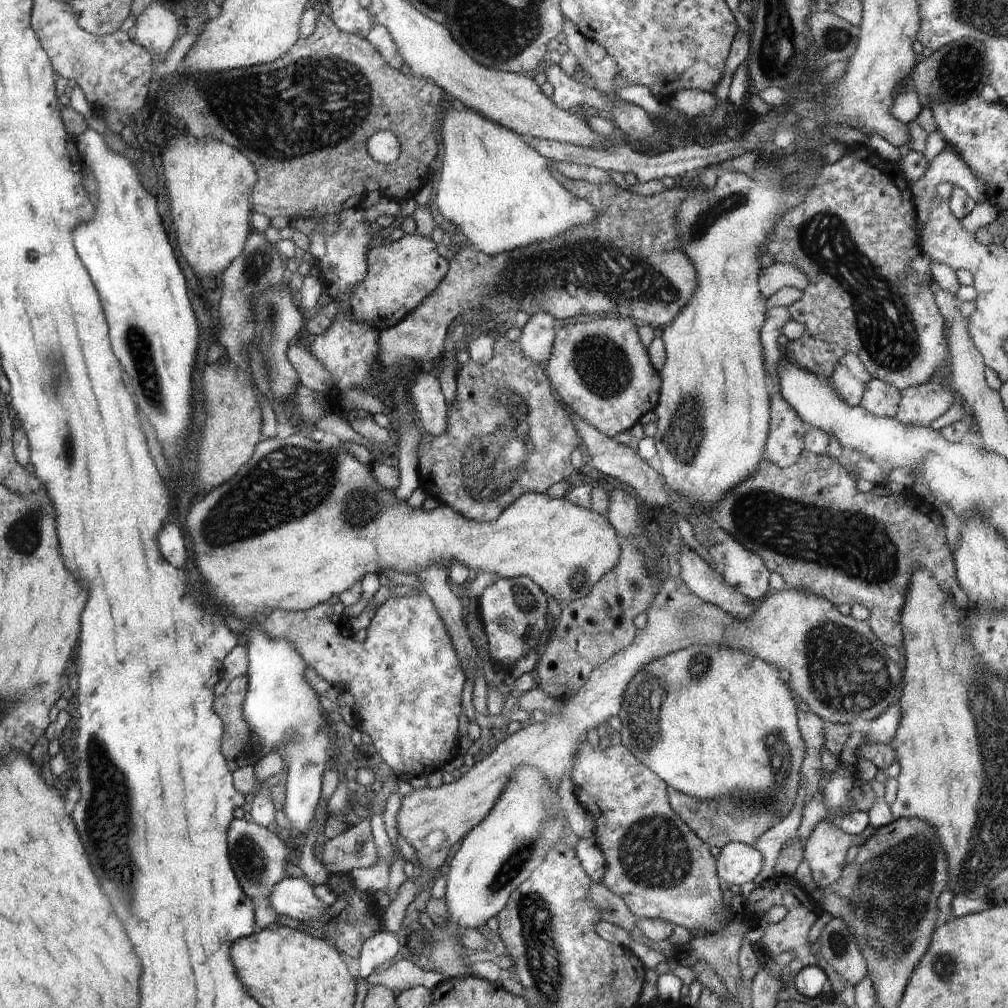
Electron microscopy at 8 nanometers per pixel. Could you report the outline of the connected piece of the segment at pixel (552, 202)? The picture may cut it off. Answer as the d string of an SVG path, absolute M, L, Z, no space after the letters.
M463 107L460 110L450 108L441 115L440 134L442 134L442 144L444 145L444 158L442 158L442 170L440 170L440 178L435 183L433 191L433 200L438 206L438 211L446 218L448 224L456 229L464 240L476 246L480 252L490 256L504 254L504 252L512 252L512 248L522 248L528 244L540 244L542 240L556 240L556 236L564 236L564 232L570 232L572 228L584 228L586 224L592 224L596 220L596 208L592 204L588 204L586 200L576 198L571 192L568 192L562 186L548 169L547 158L544 158L539 152L536 152L530 144L526 144L520 135L513 130L508 130L500 124L480 116L478 112L474 112L471 108Z

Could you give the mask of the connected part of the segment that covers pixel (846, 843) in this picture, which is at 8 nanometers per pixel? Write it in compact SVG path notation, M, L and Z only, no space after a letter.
M820 821L804 845L804 861L810 866L812 880L825 889L840 876L846 862L846 852L859 845L859 836L846 834L835 823Z

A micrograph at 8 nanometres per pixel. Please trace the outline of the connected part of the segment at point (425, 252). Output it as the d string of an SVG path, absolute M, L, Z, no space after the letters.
M416 231L397 241L388 240L369 249L367 274L360 284L352 288L352 292L348 292L348 308L352 310L352 316L379 331L405 320L409 312L416 310L424 298L436 290L449 269L449 259L440 256L436 246L431 238L420 236Z

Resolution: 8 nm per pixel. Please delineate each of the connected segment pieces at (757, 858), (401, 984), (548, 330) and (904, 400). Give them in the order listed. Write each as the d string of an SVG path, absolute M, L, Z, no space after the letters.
M738 842L723 846L720 856L715 860L720 881L742 886L744 882L752 882L760 874L764 856L758 848Z
M402 959L390 963L386 970L373 972L366 981L368 990L374 986L385 986L388 990L402 992L418 985L434 991L443 980L444 976L440 976L434 971L426 972L411 961Z
M538 312L521 328L518 344L528 360L542 364L550 358L556 334L554 326L555 320L548 312Z
M946 378L900 391L896 420L904 424L928 426L945 414L959 397L950 388Z

